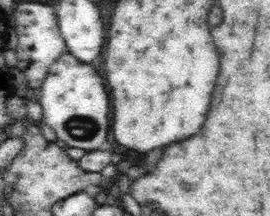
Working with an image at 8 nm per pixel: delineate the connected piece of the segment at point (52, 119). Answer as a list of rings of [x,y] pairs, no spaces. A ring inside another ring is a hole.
[[[66,51],[49,66],[40,88],[38,102],[42,107],[42,120],[48,124],[58,140],[70,148],[95,151],[106,142],[110,130],[110,96],[104,78],[92,64],[79,61]]]

